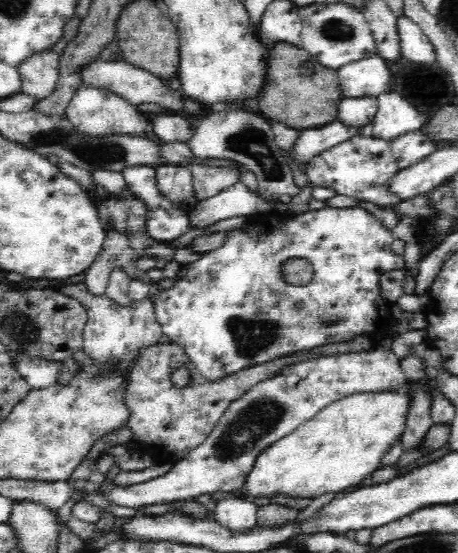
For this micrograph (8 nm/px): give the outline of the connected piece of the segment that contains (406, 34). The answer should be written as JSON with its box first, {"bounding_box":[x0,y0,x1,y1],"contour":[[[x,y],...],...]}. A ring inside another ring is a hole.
{"bounding_box":[396,16,435,63],"contour":[[[407,16],[396,21],[400,55],[413,63],[435,63],[435,51],[417,23]]]}

